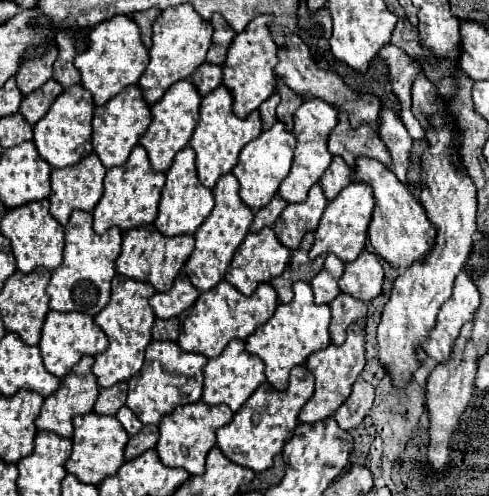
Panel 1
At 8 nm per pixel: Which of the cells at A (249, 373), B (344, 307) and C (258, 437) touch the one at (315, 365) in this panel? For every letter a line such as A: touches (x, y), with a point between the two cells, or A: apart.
A: apart
B: touches (346, 333)
C: touches (313, 392)

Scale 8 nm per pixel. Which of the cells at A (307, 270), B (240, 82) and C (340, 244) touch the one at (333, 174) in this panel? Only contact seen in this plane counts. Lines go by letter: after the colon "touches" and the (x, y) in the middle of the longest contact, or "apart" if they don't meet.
A: apart
B: apart
C: touches (341, 190)

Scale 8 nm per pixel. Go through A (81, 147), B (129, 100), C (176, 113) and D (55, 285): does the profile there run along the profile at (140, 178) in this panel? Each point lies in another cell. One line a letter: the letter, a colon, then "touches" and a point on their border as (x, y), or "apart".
A: apart
B: touches (127, 158)
C: touches (149, 159)
D: touches (106, 231)

